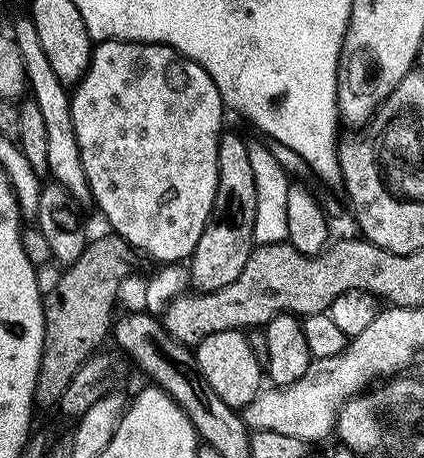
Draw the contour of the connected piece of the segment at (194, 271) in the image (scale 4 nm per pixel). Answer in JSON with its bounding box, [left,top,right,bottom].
[188,132,256,294]

